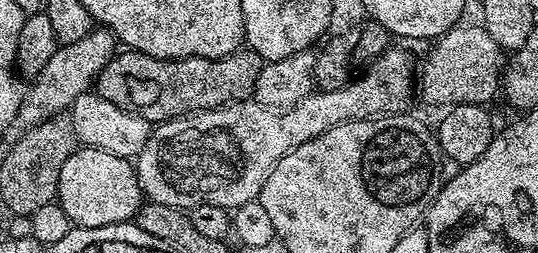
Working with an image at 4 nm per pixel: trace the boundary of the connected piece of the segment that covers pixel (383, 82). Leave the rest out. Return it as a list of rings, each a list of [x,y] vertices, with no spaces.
[[[393,45],[339,89],[314,90],[294,107],[274,109],[256,101],[242,101],[154,126],[147,145],[135,157],[137,180],[144,198],[151,203],[182,209],[199,205],[232,209],[254,202],[271,169],[299,145],[348,119],[380,119],[382,115],[408,112],[412,99],[415,59],[413,63],[403,48]]]

